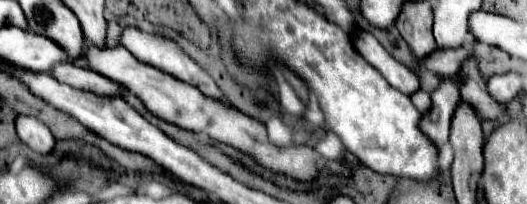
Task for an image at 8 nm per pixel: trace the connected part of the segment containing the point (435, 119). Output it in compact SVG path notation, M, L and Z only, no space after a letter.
M471 55L469 59L463 61L461 73L457 77L451 77L447 81L441 81L441 85L431 93L433 99L433 107L429 113L423 115L421 121L421 129L425 131L427 137L431 137L439 147L443 143L447 143L449 139L449 127L451 127L451 119L455 113L455 107L461 99L459 87L465 83L467 75L471 69L479 67L479 59L475 55Z

